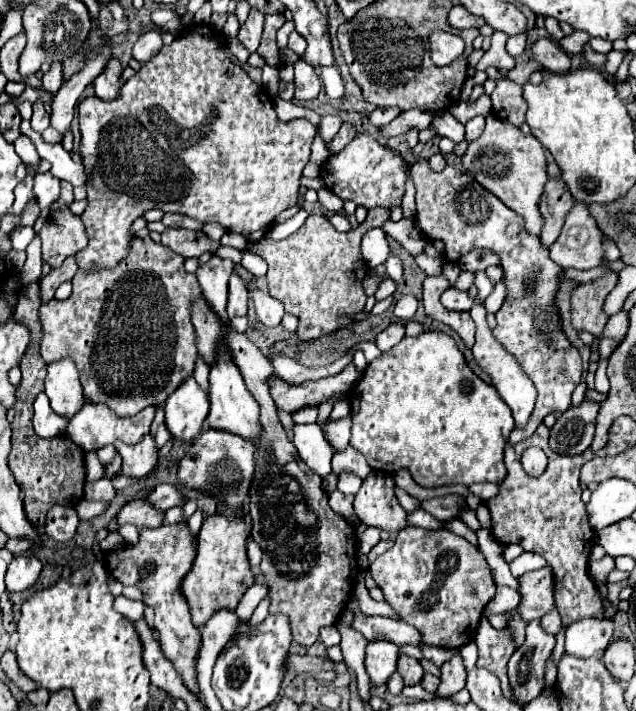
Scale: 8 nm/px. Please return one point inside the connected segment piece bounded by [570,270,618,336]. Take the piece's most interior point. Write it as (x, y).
(587, 299)

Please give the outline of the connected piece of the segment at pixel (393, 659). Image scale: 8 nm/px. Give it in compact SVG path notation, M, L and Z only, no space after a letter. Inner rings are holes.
M370 642L366 648L366 672L374 686L386 684L396 672L398 646L390 642Z

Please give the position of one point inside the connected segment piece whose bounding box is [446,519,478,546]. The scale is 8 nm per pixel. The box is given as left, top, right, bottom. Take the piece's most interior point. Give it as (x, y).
(458, 527)

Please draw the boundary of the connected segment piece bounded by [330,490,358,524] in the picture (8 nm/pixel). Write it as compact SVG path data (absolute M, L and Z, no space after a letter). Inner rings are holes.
M334 490L334 492L330 494L330 506L332 506L332 510L334 510L334 512L338 512L340 516L344 516L348 522L358 524L356 516L354 516L352 500L354 500L354 496L346 496L346 494L338 492L338 490Z

